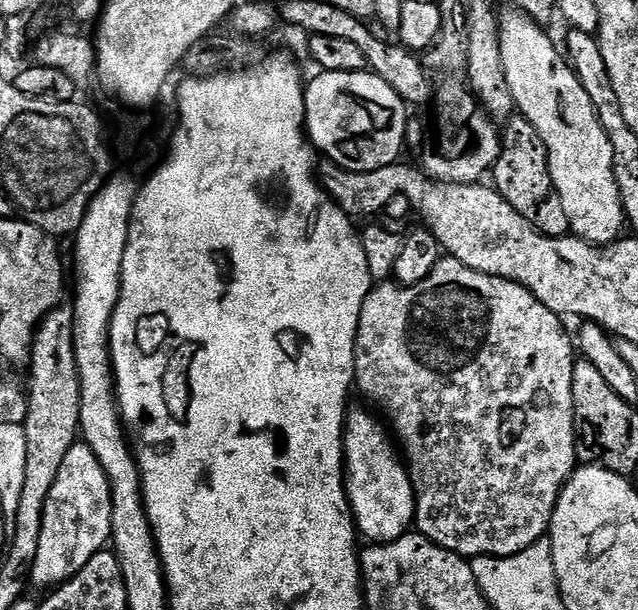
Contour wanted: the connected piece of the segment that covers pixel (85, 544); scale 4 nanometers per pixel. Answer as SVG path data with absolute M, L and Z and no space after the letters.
M83 442L75 443L67 450L67 458L63 458L63 466L55 474L55 486L47 494L47 506L43 506L43 526L39 530L39 550L31 567L31 580L44 590L64 584L77 575L78 568L98 559L97 551L110 540L109 481L93 451Z

